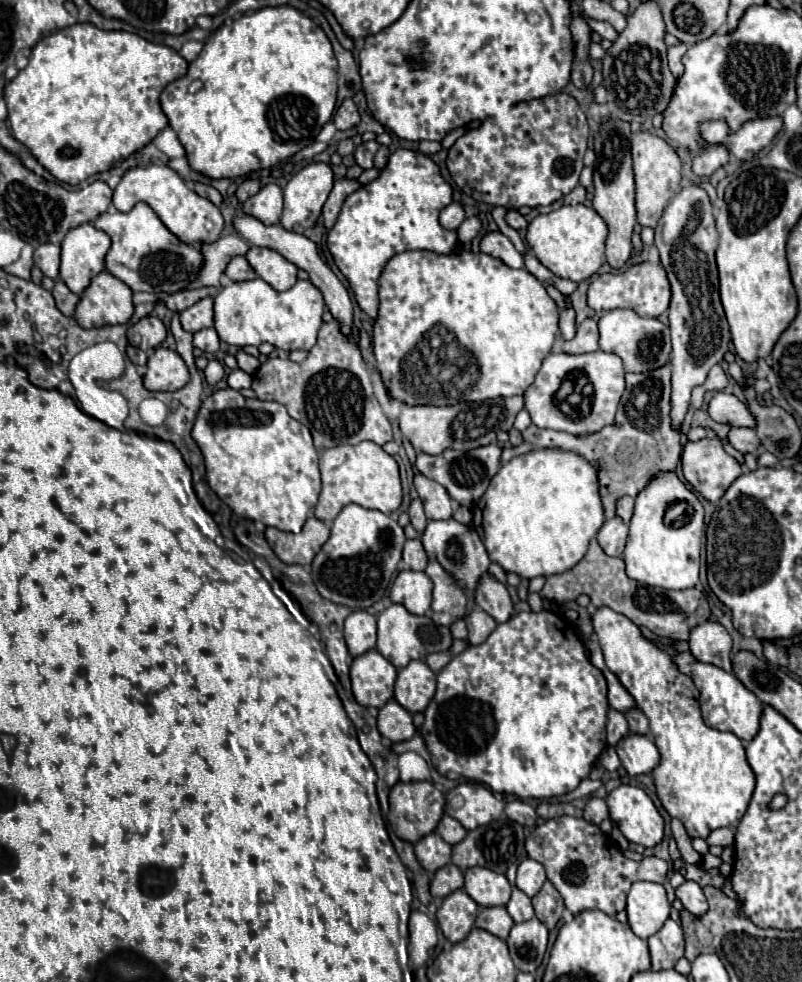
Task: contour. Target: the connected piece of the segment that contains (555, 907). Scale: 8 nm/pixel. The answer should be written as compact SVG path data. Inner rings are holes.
M545 881L541 891L533 897L533 907L535 907L535 917L541 923L545 923L547 929L553 929L565 911L559 891L549 881Z

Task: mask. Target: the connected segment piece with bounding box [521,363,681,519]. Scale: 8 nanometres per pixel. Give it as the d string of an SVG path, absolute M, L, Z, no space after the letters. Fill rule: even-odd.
M671 363L649 373L625 373L625 383L627 389L621 397L615 423L593 435L573 437L563 431L541 429L533 423L521 431L527 443L533 443L539 449L575 449L597 469L605 519L615 517L615 503L621 495L637 495L649 481L649 475L673 471L681 459L681 429L671 421Z

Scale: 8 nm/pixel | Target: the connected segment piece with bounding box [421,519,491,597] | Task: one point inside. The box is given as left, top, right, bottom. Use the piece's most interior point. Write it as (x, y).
(457, 548)

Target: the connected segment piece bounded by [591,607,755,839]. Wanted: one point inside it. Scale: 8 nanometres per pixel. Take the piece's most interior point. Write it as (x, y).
(706, 769)

